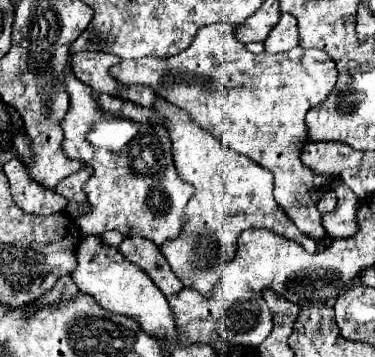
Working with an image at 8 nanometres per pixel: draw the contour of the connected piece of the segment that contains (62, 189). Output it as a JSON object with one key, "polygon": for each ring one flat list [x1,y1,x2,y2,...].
{"polygon":[[86,165,82,171,78,171,78,173,66,177,64,181,60,181,60,185,56,187,56,191,62,197,66,197,68,201,78,203,80,207,84,207,84,205,88,205,88,197,84,193,84,185,88,183,90,177,92,177,92,167]]}

